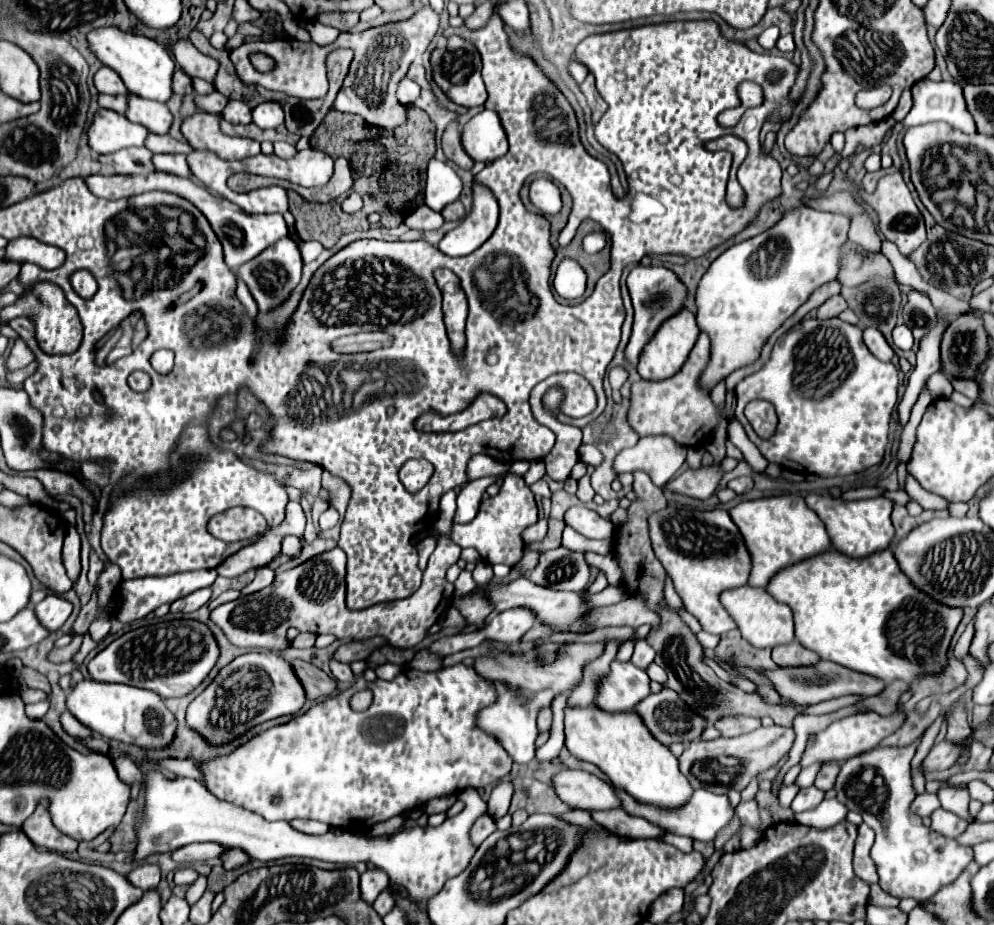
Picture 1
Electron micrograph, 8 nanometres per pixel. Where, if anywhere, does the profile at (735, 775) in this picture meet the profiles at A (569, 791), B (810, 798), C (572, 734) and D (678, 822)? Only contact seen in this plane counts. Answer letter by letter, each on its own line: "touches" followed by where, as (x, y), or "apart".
A: apart
B: apart
C: touches (684, 775)
D: touches (710, 792)

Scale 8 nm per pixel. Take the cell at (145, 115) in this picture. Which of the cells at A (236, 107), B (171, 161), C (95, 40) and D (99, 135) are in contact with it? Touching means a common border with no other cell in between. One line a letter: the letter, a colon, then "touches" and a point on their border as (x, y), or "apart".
A: apart
B: apart
C: touches (147, 98)
D: touches (137, 123)

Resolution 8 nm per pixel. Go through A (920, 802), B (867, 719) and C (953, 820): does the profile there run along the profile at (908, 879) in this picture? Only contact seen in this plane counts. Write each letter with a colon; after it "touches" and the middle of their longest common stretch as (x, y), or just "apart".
A: touches (912, 810)
B: touches (859, 753)
C: touches (940, 834)

